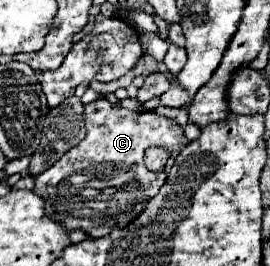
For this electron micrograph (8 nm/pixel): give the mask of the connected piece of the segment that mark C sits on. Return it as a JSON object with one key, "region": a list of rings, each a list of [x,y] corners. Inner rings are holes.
{"region":[[[99,98],[84,106],[84,122],[85,140],[73,146],[73,150],[65,152],[49,170],[43,170],[41,174],[37,174],[33,192],[45,200],[47,212],[51,212],[57,218],[59,226],[63,226],[65,230],[83,230],[89,236],[99,238],[109,234],[113,228],[127,226],[145,208],[145,202],[151,200],[157,194],[157,190],[163,186],[169,166],[173,164],[175,156],[187,146],[187,140],[183,136],[183,128],[175,120],[159,116],[155,112],[147,112],[147,110],[131,112],[117,104],[111,104],[105,98]],[[149,146],[161,146],[169,150],[171,154],[167,166],[161,172],[149,172],[143,166],[143,152]]]}

